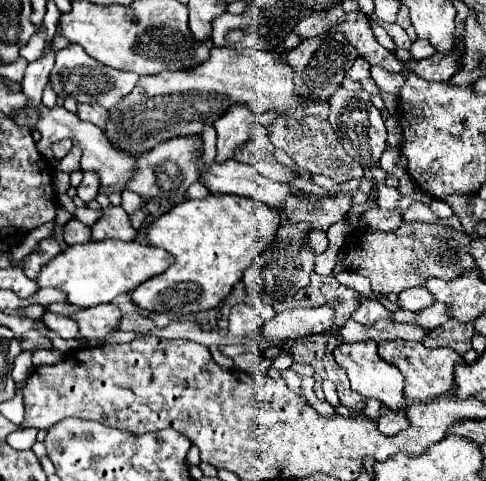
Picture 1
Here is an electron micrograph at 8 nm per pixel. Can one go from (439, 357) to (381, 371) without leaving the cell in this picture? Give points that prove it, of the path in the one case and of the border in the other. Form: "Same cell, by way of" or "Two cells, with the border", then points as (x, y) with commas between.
Two cells, with the border (378, 344), (378, 354), (386, 362), (388, 362), (388, 364), (394, 365), (402, 373), (403, 381), (405, 382), (404, 396), (407, 401)

